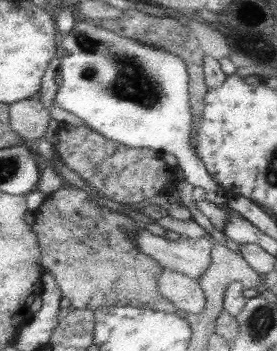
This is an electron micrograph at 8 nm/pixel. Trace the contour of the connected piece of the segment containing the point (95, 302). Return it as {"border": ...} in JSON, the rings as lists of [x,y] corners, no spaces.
{"border":[[[65,185],[45,197],[35,216],[33,231],[39,234],[43,249],[42,266],[53,274],[62,294],[71,302],[71,309],[95,311],[110,306],[137,306],[180,312],[159,291],[158,276],[165,267],[137,249],[135,237],[147,226],[135,222],[129,211],[120,214],[99,205],[82,189]]]}

